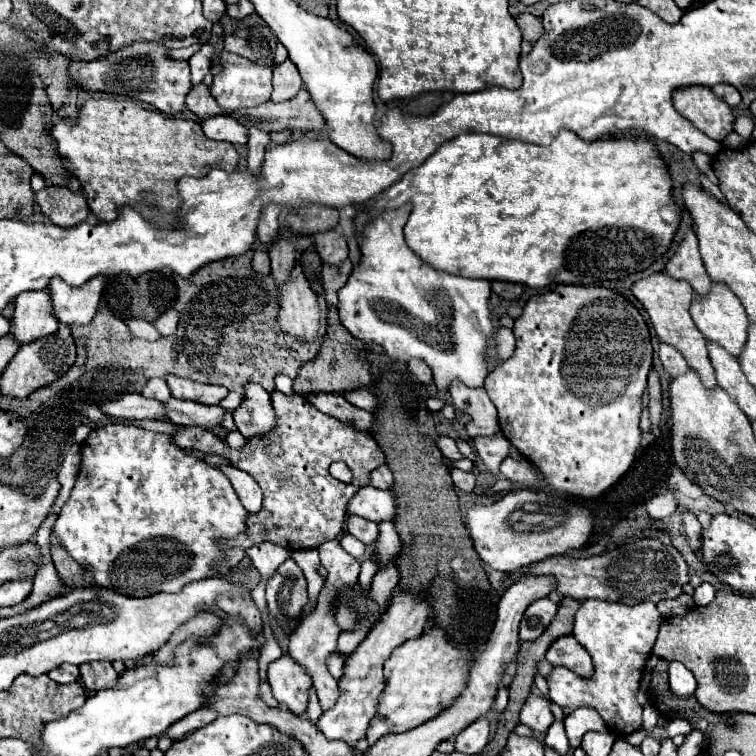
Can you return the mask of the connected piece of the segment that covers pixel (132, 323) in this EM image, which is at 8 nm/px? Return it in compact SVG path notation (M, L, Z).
M126 319L126 325L128 325L128 329L134 337L140 337L140 339L146 339L146 341L160 339L160 333L156 331L156 327L146 319Z

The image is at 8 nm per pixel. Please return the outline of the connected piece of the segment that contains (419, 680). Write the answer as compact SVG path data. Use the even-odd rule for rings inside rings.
M436 627L426 629L420 637L406 641L404 645L394 649L390 659L384 663L386 687L380 693L378 711L370 721L366 741L374 745L386 733L410 731L436 717L436 713L440 713L444 705L452 705L452 701L464 691L470 661L472 655L460 651L458 645L452 645L452 641L448 641L448 635Z

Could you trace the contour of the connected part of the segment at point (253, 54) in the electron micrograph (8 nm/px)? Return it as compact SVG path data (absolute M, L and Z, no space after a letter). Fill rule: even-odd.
M252 27L226 35L224 49L236 55L244 55L246 59L258 65L272 65L276 41L274 41L274 33L268 27Z

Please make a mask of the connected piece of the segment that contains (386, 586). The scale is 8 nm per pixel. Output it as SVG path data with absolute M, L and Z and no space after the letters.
M390 563L384 569L378 569L378 573L372 579L372 587L370 587L372 601L376 601L378 605L384 605L384 601L392 595L396 585L398 585L398 569L394 563Z

